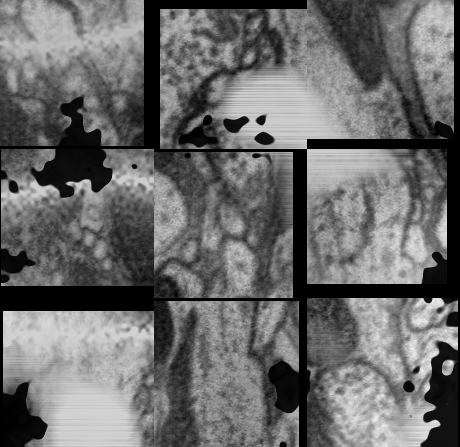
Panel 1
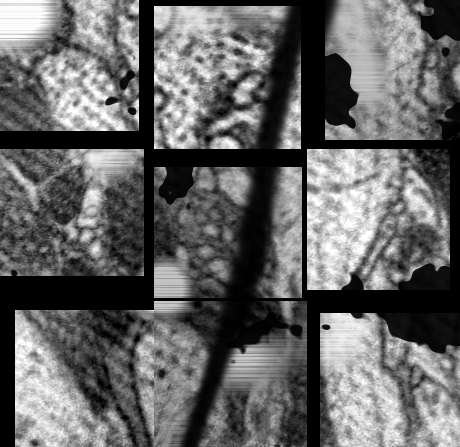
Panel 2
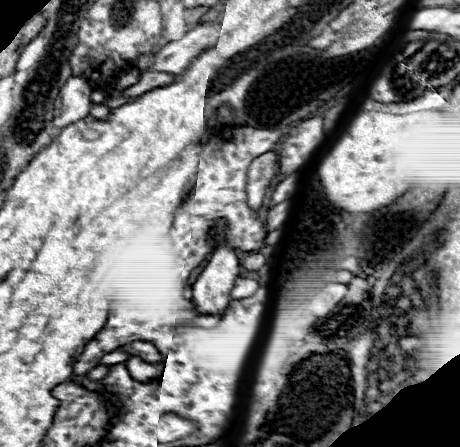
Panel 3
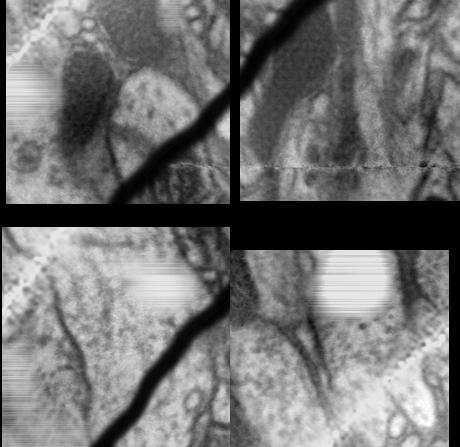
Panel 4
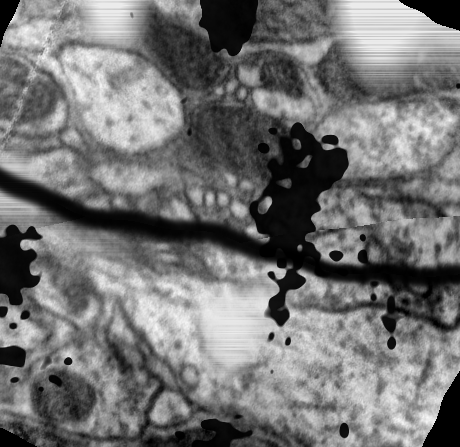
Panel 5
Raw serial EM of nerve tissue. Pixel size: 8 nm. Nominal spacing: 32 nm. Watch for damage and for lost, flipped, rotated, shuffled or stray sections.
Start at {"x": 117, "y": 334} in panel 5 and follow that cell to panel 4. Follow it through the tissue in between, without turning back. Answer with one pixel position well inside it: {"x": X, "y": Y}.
{"x": 418, "y": 9}

